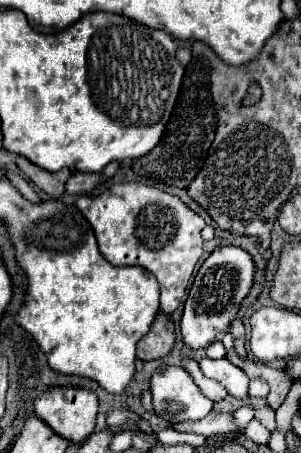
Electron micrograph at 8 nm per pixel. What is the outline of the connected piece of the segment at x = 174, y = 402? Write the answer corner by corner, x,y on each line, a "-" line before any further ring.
167,367
165,371
157,371
151,377
151,393
153,393
153,407
159,417
163,417
169,423
177,421
197,421
205,417
213,409
213,401
207,399
201,389
193,383
189,373
181,367

